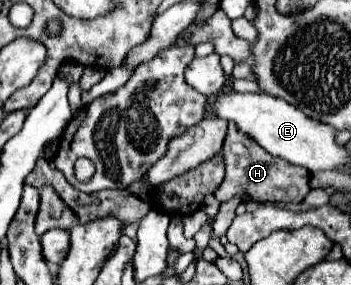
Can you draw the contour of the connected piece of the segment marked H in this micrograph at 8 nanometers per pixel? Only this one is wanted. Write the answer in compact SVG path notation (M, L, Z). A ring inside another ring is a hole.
M228 124L228 134L224 140L224 164L226 164L226 176L222 184L218 186L218 200L226 202L236 194L248 194L248 200L256 202L272 202L272 204L300 204L304 196L308 194L310 186L310 172L302 166L294 166L282 158L270 156L264 148L258 148L254 140L250 140L246 134L238 132L234 124Z

